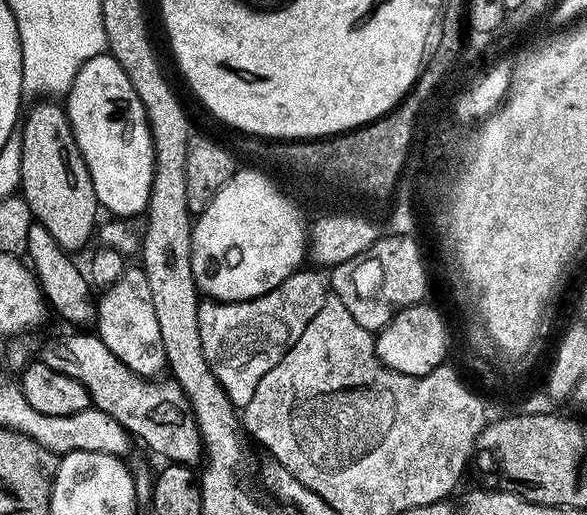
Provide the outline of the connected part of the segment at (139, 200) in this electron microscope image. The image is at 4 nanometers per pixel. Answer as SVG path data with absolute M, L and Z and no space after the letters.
M110 54L90 58L78 70L66 93L66 111L72 127L72 136L78 142L78 150L84 155L90 178L94 182L96 202L116 218L132 218L145 211L152 189L152 171L156 155L152 149L152 131L148 129L148 115L122 66Z

